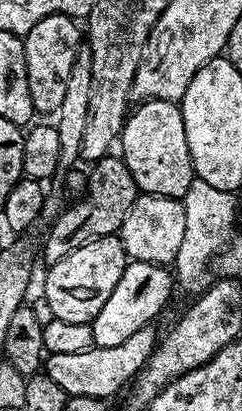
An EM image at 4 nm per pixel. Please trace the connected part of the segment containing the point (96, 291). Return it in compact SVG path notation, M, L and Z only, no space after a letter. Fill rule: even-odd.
M114 235L95 239L79 247L79 251L71 251L67 259L59 259L59 263L48 266L43 296L51 303L53 316L63 319L63 323L88 325L93 322L111 291L115 291L115 283L119 283L119 275L123 275L126 264L123 243L120 236Z

